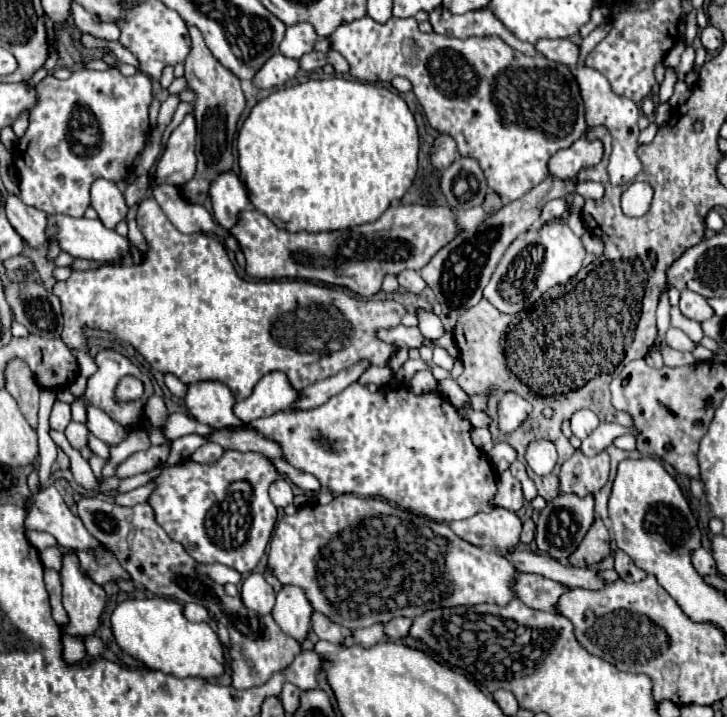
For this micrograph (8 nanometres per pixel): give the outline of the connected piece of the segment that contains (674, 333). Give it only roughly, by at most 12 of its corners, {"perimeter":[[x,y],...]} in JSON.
{"perimeter":[[670,328],[666,344],[680,352],[692,352],[692,342],[682,330]]}

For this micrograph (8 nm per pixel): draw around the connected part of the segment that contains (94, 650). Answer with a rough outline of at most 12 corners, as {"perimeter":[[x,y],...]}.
{"perimeter":[[97,636],[85,641],[88,655],[97,658],[102,655],[104,644]]}

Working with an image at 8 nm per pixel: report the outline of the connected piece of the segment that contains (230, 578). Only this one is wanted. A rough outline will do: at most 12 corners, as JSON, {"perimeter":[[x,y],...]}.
{"perimeter":[[198,564],[196,570],[224,586],[242,580],[224,564]]}

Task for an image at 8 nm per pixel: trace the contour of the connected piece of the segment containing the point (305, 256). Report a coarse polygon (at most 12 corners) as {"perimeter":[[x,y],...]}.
{"perimeter":[[390,206],[336,232],[242,210],[230,234],[258,280],[368,298],[460,234],[448,206]]}

